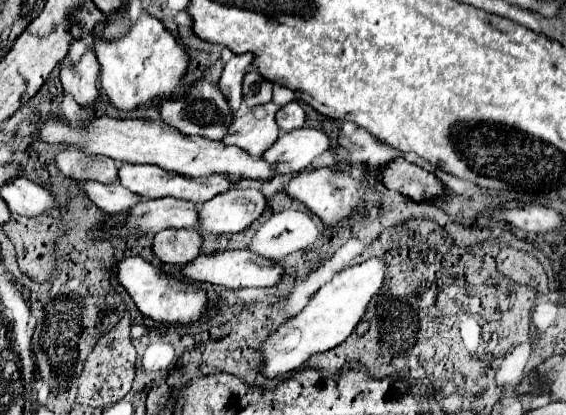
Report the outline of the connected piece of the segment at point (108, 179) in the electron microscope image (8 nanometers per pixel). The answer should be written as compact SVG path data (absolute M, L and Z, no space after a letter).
M65 149L55 157L57 169L75 181L95 179L99 183L113 183L117 181L117 163L105 155L87 157L77 149Z

